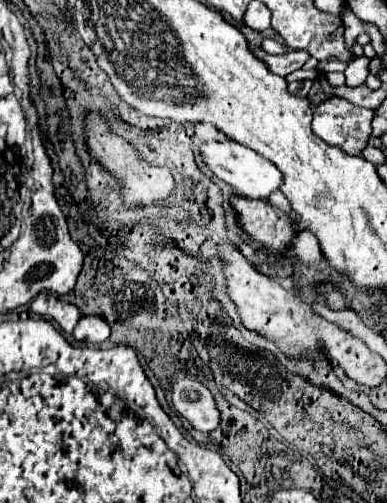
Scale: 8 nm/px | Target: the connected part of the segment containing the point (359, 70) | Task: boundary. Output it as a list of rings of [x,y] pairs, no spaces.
[[[365,56],[352,60],[344,71],[345,86],[361,86],[361,84],[365,84],[369,74],[368,66],[369,59]]]

